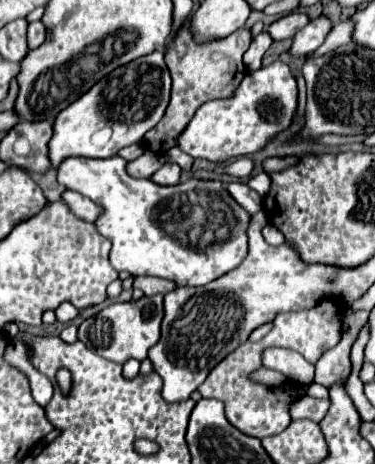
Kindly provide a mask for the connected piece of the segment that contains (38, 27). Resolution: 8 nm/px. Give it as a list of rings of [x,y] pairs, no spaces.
[[[42,21],[30,23],[30,27],[28,27],[28,47],[36,49],[44,43],[44,39],[46,39],[46,29],[44,29]]]

